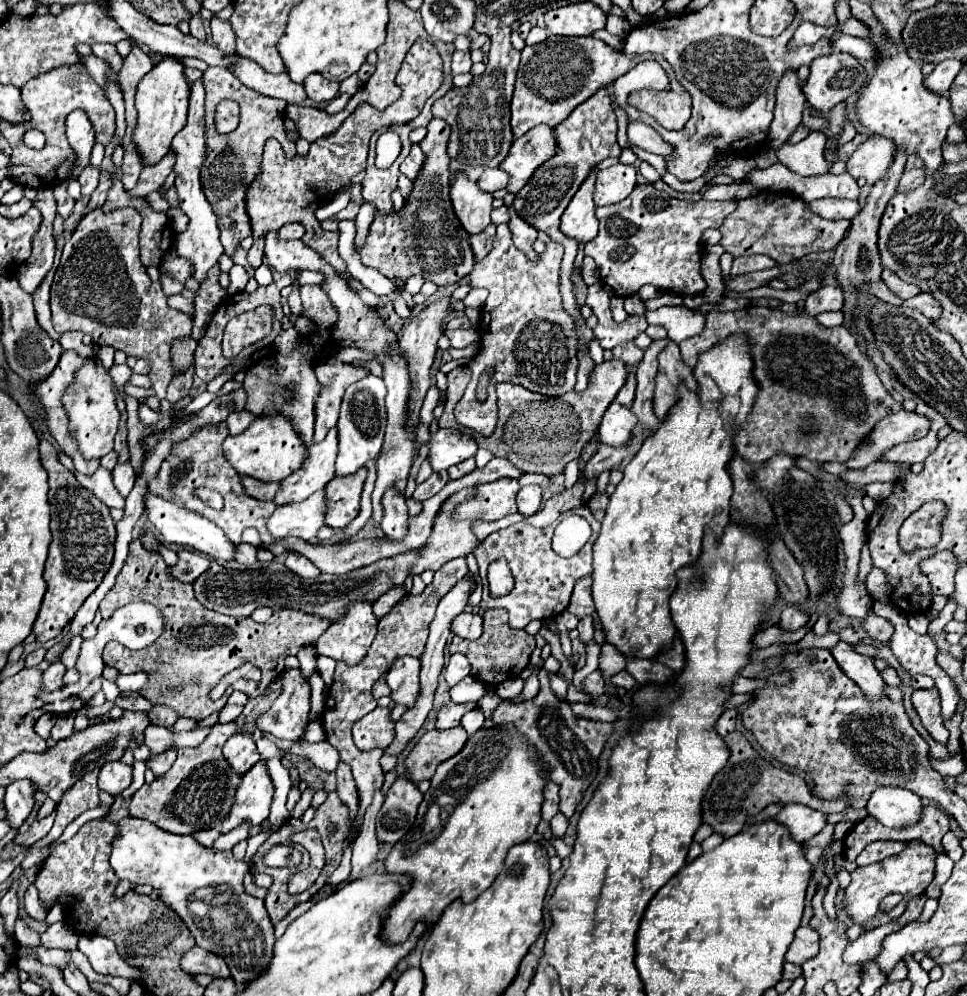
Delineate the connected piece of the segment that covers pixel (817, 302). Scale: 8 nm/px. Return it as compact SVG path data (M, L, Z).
M824 285L806 299L806 311L814 317L824 311L842 311L842 291L834 285Z

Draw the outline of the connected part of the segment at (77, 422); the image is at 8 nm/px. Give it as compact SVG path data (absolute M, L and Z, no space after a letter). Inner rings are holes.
M88 357L84 365L76 369L72 383L64 391L62 403L68 415L68 429L70 435L76 439L76 445L84 459L100 459L112 451L120 419L120 413L116 409L116 395L118 387L110 377L110 371L100 363L98 357Z

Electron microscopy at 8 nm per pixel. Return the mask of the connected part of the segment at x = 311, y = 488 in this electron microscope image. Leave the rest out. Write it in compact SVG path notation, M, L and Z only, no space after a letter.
M332 427L322 443L314 443L308 449L304 465L282 481L276 495L276 505L304 501L312 493L324 489L334 479L334 461L338 455L338 427Z

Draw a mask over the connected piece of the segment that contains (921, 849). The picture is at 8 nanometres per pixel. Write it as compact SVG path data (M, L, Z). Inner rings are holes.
M910 841L902 853L886 857L884 861L878 861L878 863L866 865L866 867L858 867L852 873L852 883L846 887L844 905L848 909L848 915L854 919L854 923L864 925L866 929L874 929L878 925L890 923L892 919L900 917L906 909L906 899L912 895L924 893L926 887L930 885L930 881L934 877L934 859L936 859L936 851L930 845L926 845L922 841ZM892 893L904 895L902 903L898 903L898 907L894 907L890 911L880 911L880 901Z

